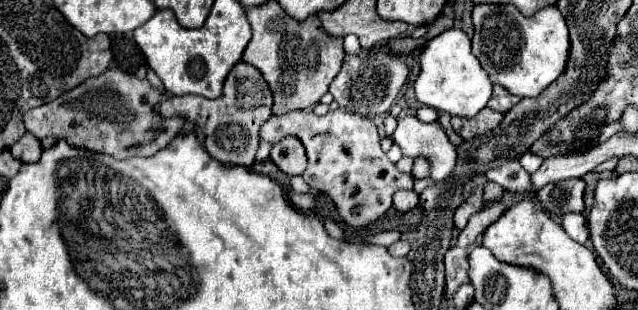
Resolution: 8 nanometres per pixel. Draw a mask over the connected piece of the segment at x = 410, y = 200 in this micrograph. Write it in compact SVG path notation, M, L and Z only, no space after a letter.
M397 191L393 201L397 211L411 211L419 203L419 195L415 191Z

